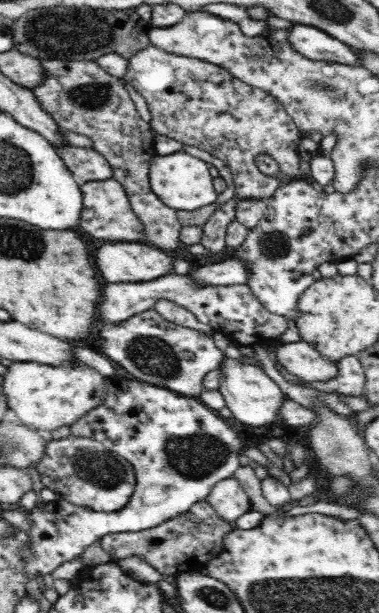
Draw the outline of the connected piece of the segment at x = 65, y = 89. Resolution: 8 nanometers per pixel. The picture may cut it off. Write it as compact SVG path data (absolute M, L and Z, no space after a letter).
M94 58L83 61L40 60L40 66L44 68L44 81L32 88L38 104L54 118L58 127L89 137L91 147L105 157L111 166L112 177L124 186L130 208L144 226L146 245L169 254L179 250L182 244L178 235L182 225L176 218L176 210L162 203L152 191L148 177L156 154L156 133L140 118L119 77L108 74L94 62Z

